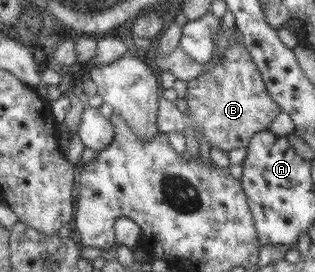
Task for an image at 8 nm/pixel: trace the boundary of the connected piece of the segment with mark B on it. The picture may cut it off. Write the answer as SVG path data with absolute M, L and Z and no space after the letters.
M231 44L224 57L216 60L213 69L188 82L189 93L185 97L188 112L183 113L174 104L160 104L155 124L159 132L183 132L185 128L199 128L211 149L220 148L229 152L234 148L245 148L251 137L269 129L272 120L282 109L271 99L259 69L249 51L242 44Z

